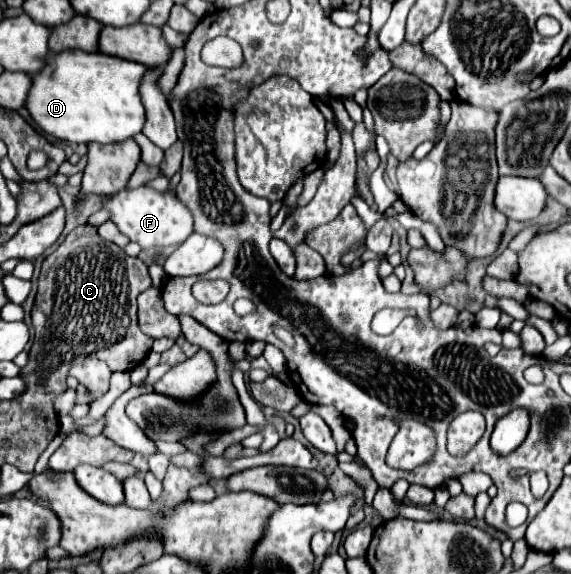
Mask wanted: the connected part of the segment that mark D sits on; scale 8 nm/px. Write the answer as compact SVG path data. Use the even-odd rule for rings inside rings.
M86 51L54 53L48 55L46 65L32 75L32 89L28 91L26 109L44 133L68 143L90 143L90 141L114 143L120 139L128 139L140 133L144 125L146 111L138 93L138 85L144 71L146 71L144 65L112 55L86 53Z

